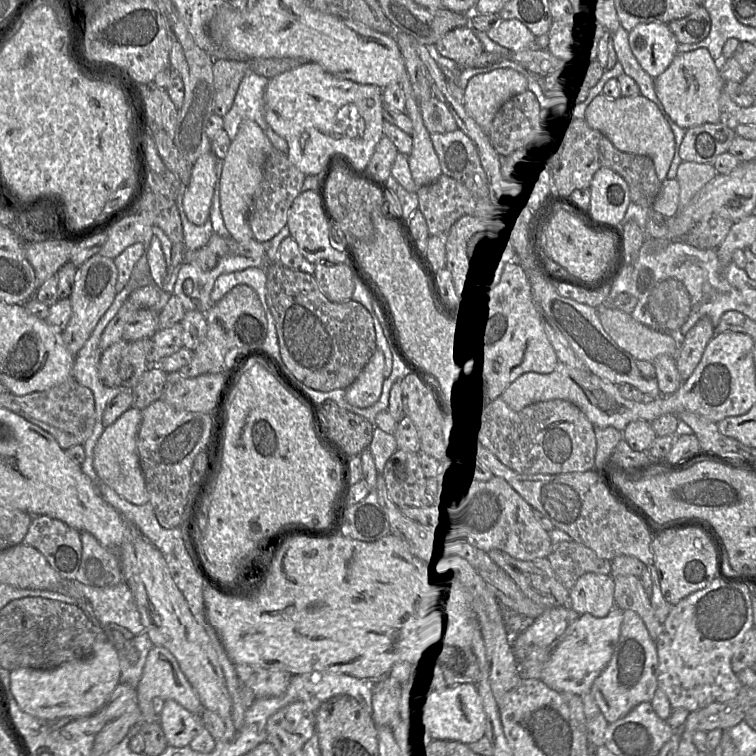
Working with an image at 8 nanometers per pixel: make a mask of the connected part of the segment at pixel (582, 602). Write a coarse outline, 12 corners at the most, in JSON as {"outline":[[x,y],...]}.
{"outline":[[586,573],[569,606],[604,618],[616,605],[610,575]]}

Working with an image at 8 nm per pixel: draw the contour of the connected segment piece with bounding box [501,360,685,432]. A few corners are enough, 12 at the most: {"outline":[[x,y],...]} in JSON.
{"outline":[[558,360],[528,372],[501,398],[514,411],[569,401],[594,427],[623,432],[670,413],[685,382],[653,402],[624,398],[618,385]]}

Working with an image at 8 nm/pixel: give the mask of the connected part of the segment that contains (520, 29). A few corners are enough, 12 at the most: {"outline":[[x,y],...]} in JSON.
{"outline":[[517,19],[486,33],[510,51],[532,49],[536,36]]}

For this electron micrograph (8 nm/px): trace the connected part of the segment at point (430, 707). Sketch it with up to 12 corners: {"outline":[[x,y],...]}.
{"outline":[[476,685],[419,705],[416,728],[437,742],[485,737]]}

